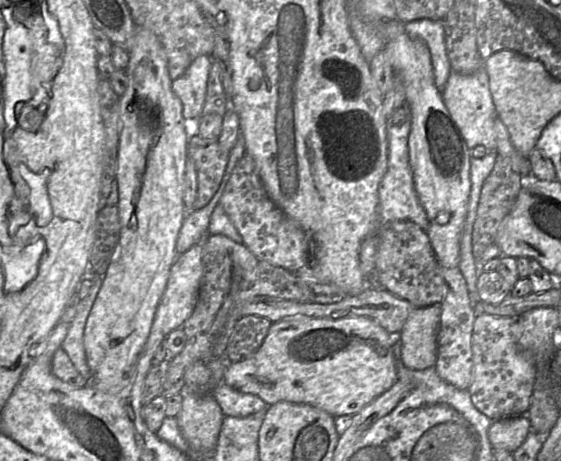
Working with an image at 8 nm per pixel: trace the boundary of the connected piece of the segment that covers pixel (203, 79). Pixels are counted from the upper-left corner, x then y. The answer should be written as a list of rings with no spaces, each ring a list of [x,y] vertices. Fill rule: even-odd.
[[[199,56],[172,82],[172,90],[183,105],[183,117],[190,125],[195,125],[202,114],[211,64],[211,56]]]

